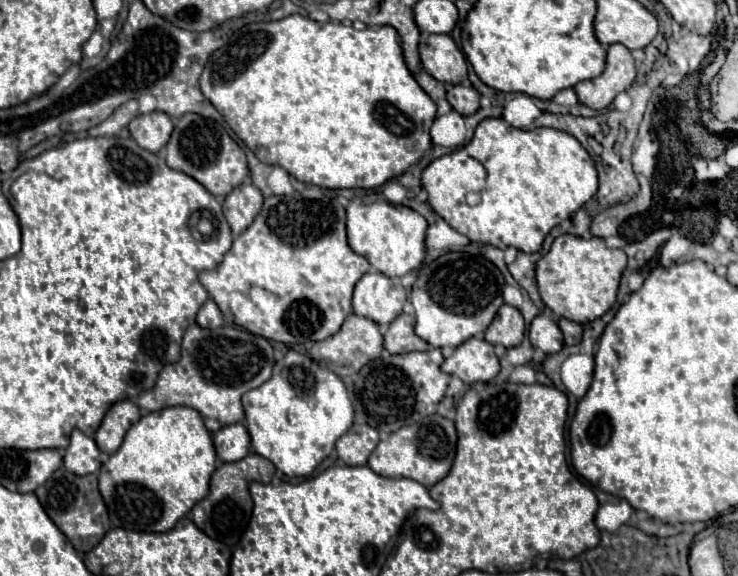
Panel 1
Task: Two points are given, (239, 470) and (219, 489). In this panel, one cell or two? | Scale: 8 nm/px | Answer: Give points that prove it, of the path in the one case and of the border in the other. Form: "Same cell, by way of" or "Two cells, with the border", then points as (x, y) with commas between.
Same cell, by way of (226, 476)

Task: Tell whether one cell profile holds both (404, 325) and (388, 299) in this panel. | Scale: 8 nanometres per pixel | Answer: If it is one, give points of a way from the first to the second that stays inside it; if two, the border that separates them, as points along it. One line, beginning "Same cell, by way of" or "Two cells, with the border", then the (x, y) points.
Two cells, with the border (385, 328), (389, 326), (389, 324), (392, 323), (392, 321), (394, 321), (394, 319), (396, 319), (398, 315), (401, 315), (405, 310)

